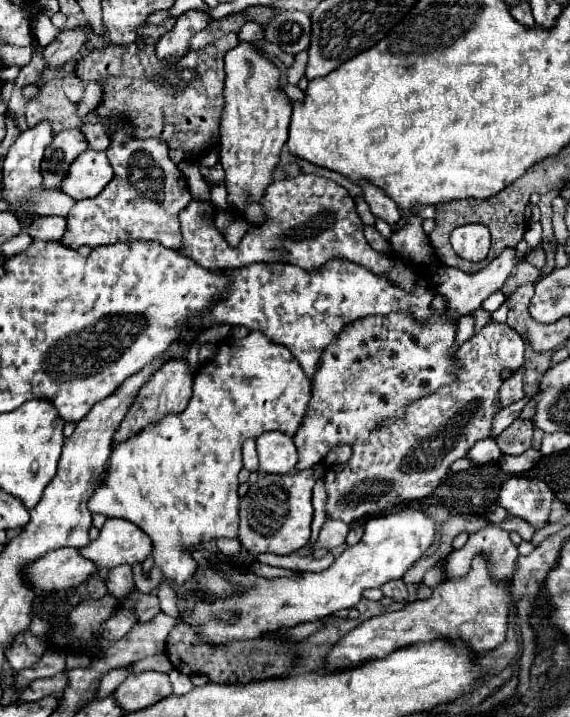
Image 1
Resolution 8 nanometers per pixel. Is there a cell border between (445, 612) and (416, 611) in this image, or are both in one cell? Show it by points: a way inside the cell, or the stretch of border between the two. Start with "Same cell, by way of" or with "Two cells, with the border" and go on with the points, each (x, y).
Same cell, by way of (436, 615)

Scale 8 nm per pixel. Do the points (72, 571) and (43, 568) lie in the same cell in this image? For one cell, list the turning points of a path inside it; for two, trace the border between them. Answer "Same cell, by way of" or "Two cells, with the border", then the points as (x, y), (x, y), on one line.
Same cell, by way of (56, 571)

